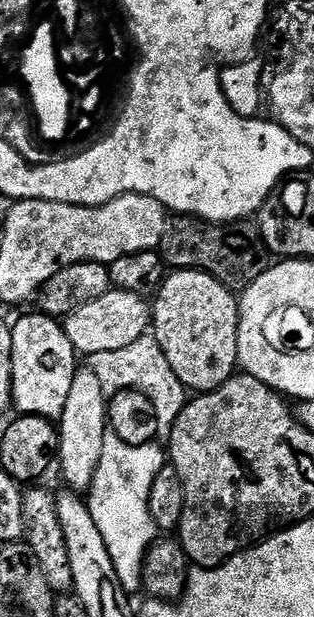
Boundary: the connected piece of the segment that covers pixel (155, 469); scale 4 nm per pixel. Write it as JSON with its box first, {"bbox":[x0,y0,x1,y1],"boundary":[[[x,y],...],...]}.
{"bbox":[86,431,164,595],"boundary":[[[109,431],[105,435],[105,447],[101,447],[97,475],[86,498],[93,523],[97,523],[97,531],[101,531],[105,547],[109,547],[109,559],[117,567],[117,579],[121,579],[128,595],[143,589],[143,560],[157,540],[153,515],[149,515],[149,491],[153,491],[153,479],[157,479],[164,464],[164,446],[162,449],[159,443],[130,445]]]}

